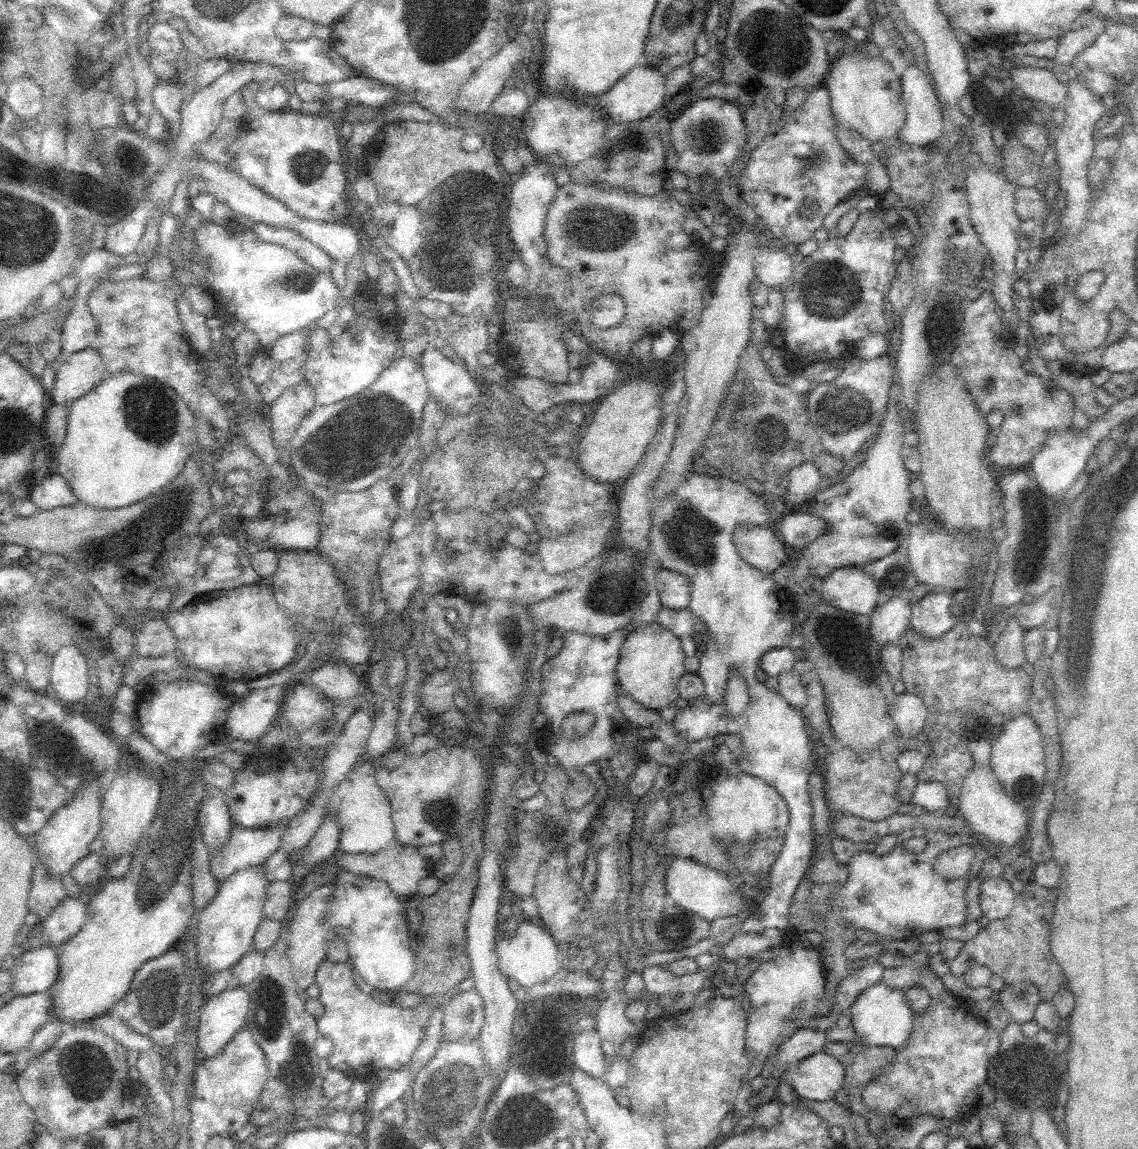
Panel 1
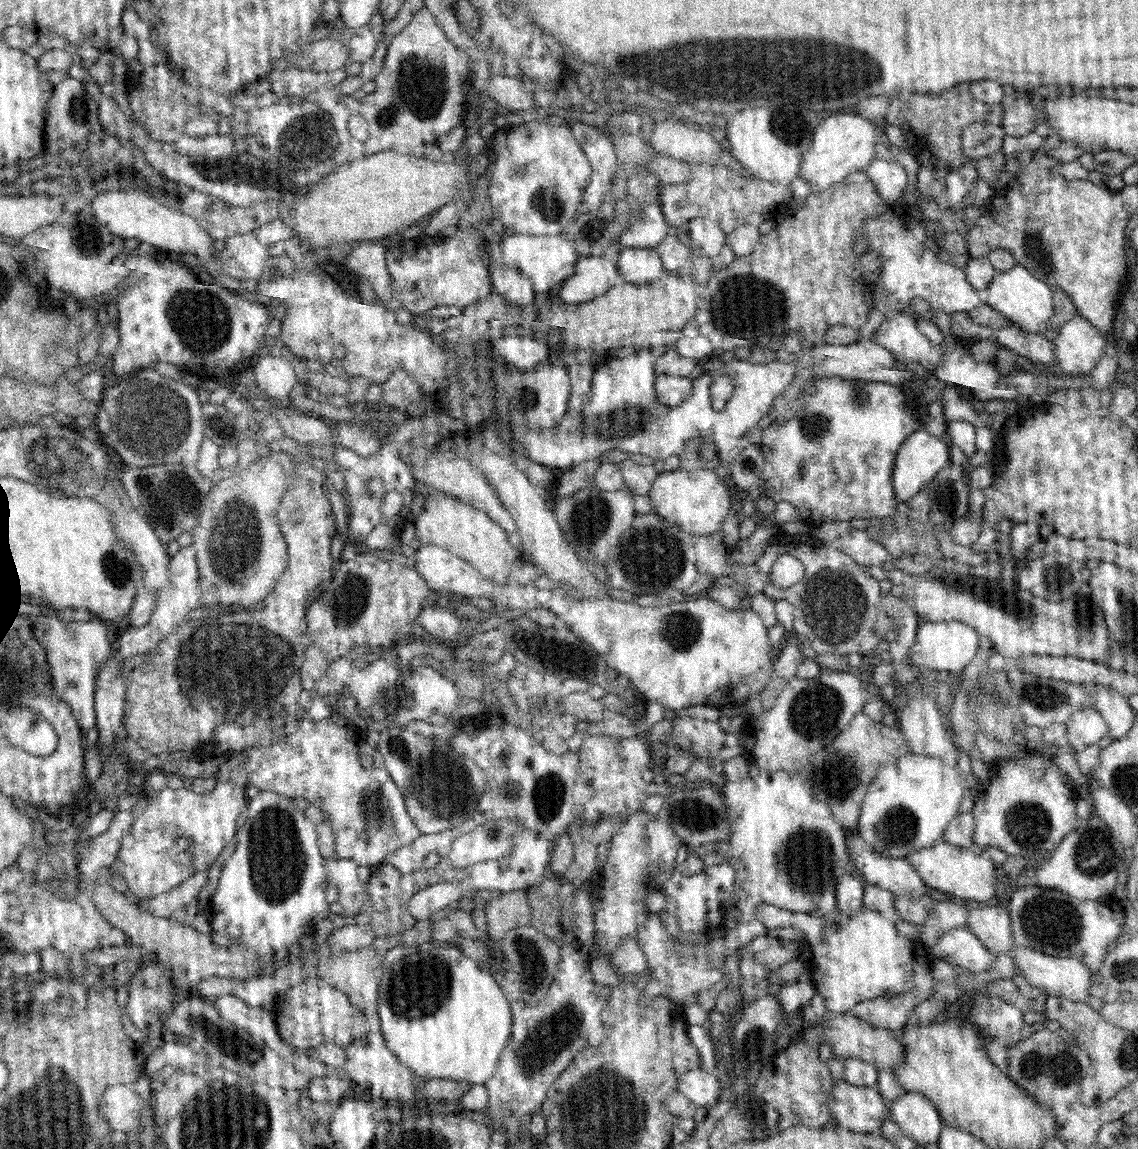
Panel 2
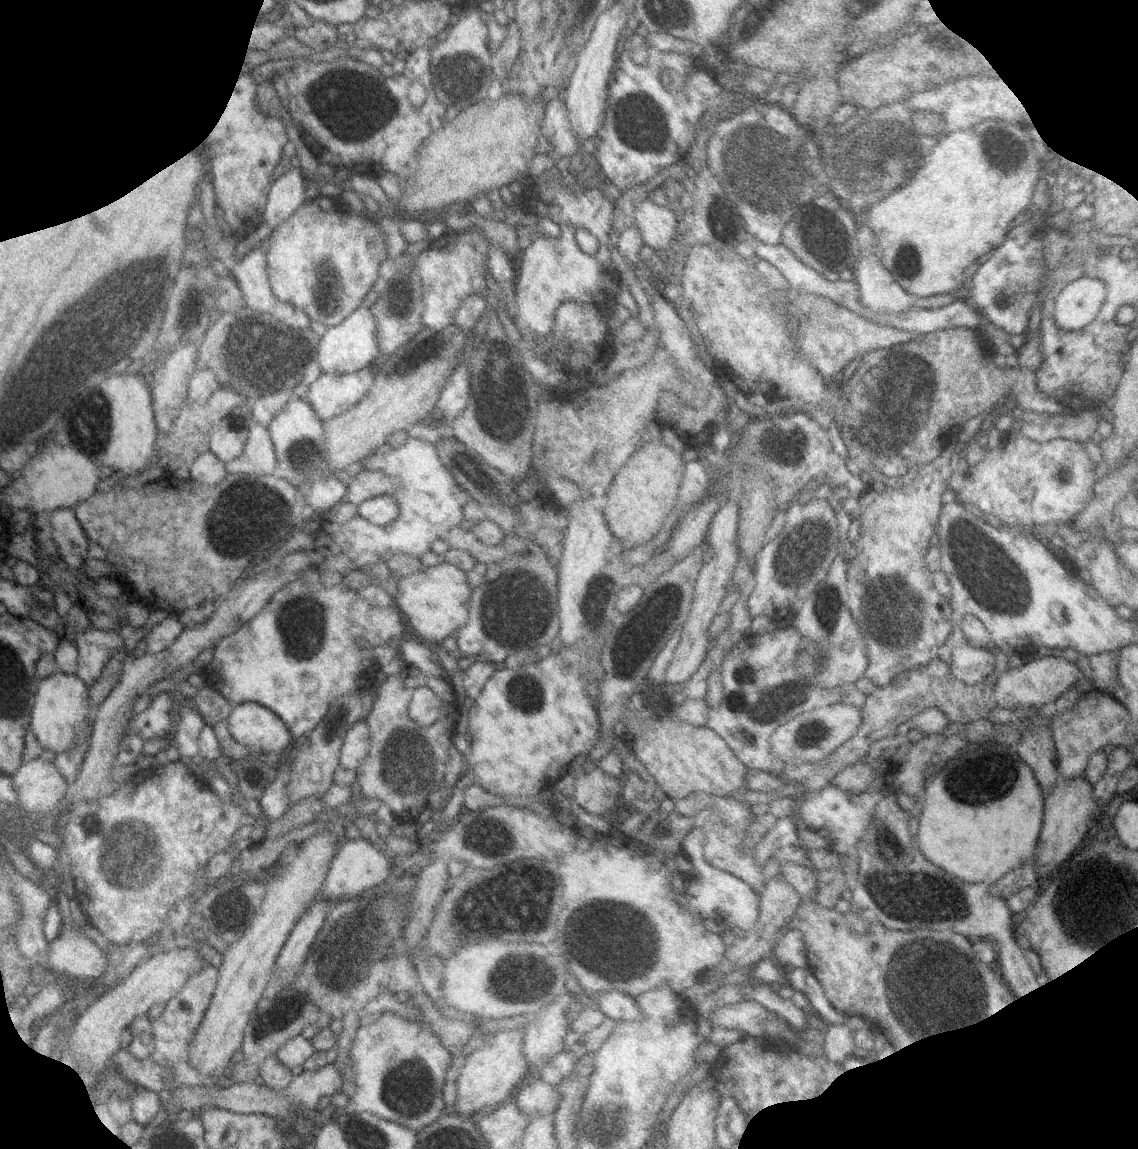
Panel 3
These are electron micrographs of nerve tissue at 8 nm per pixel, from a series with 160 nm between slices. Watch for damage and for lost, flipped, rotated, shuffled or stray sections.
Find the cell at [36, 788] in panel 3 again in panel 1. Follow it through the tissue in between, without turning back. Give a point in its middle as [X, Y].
[819, 1077]

